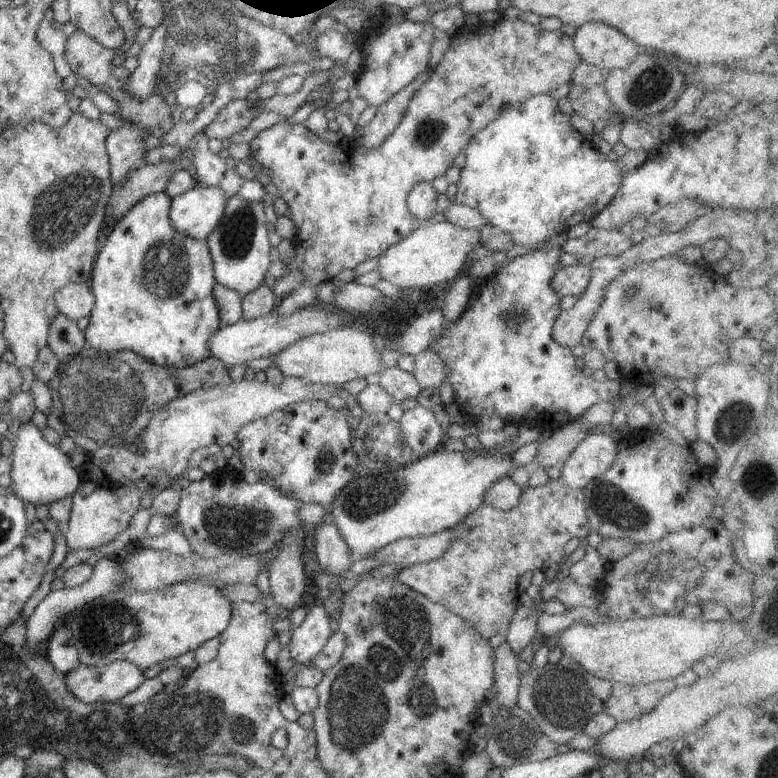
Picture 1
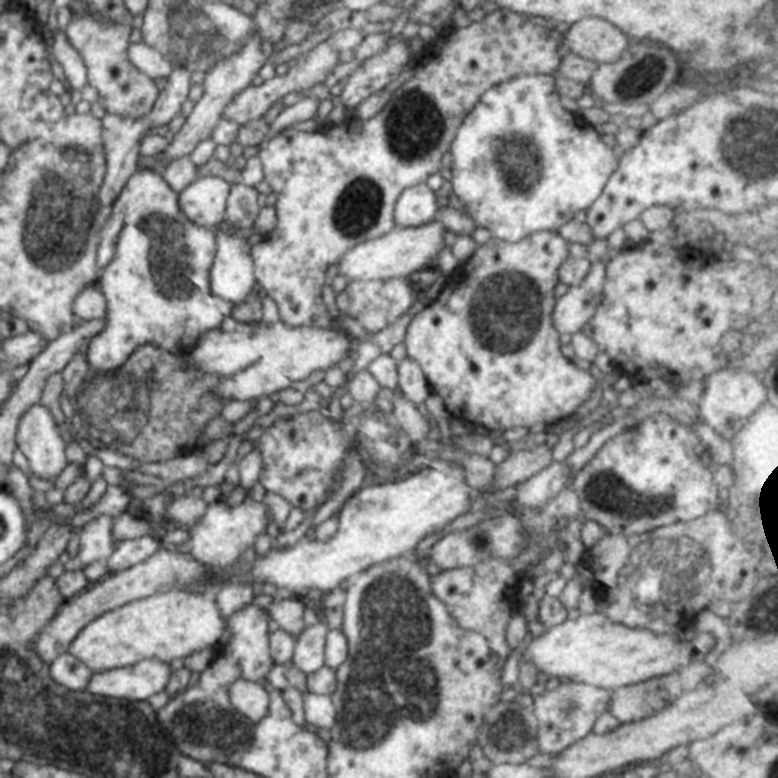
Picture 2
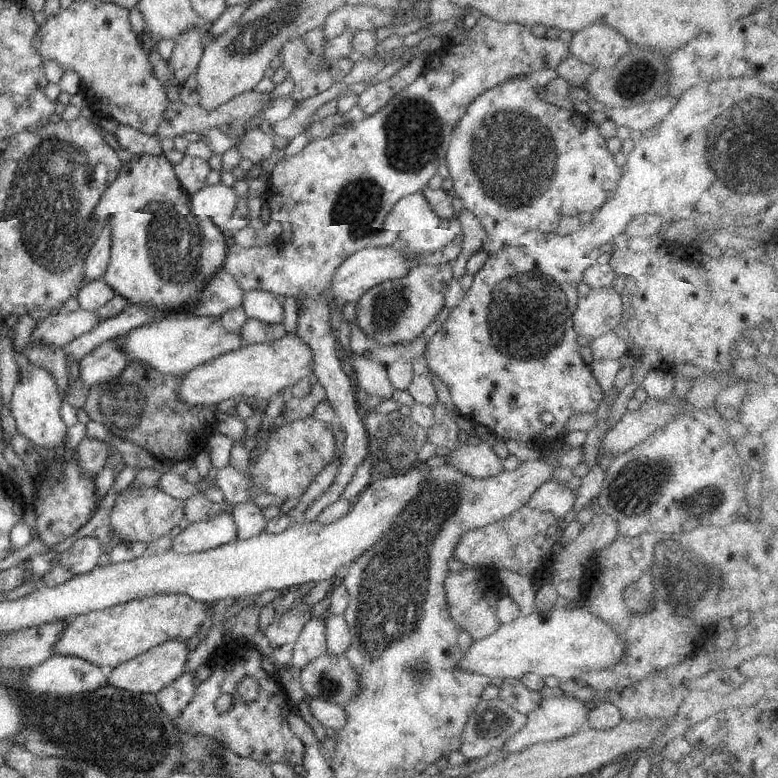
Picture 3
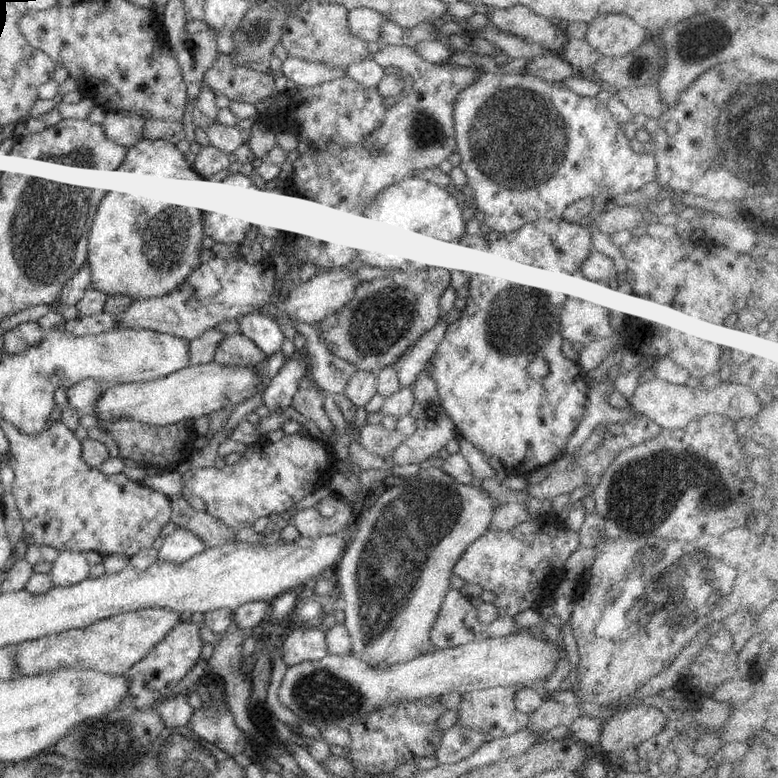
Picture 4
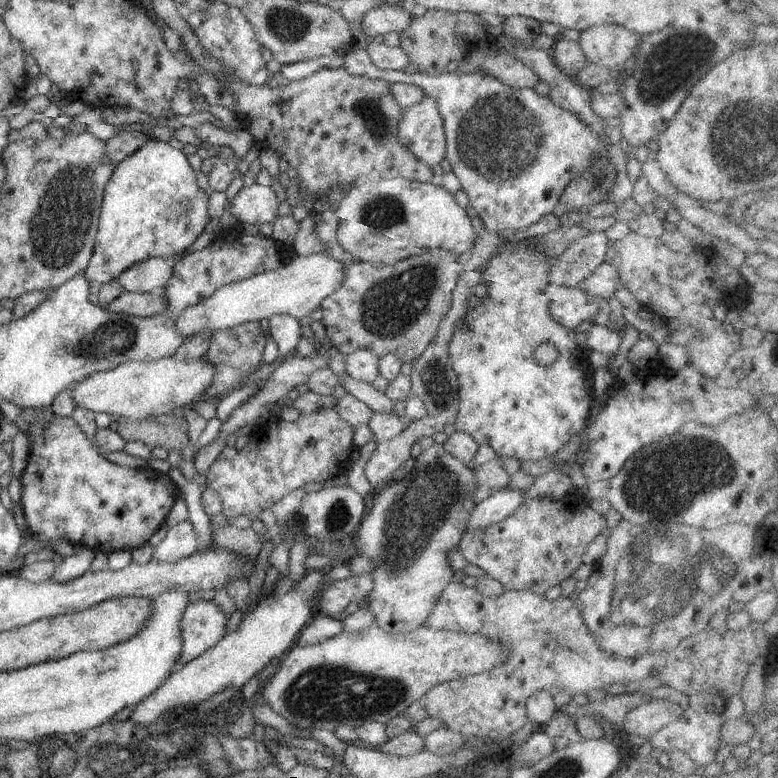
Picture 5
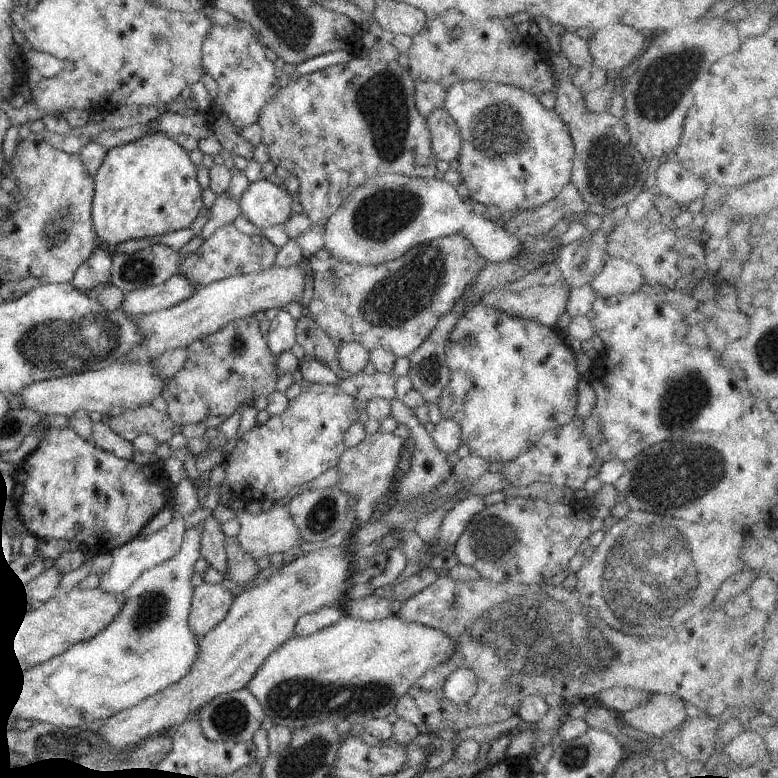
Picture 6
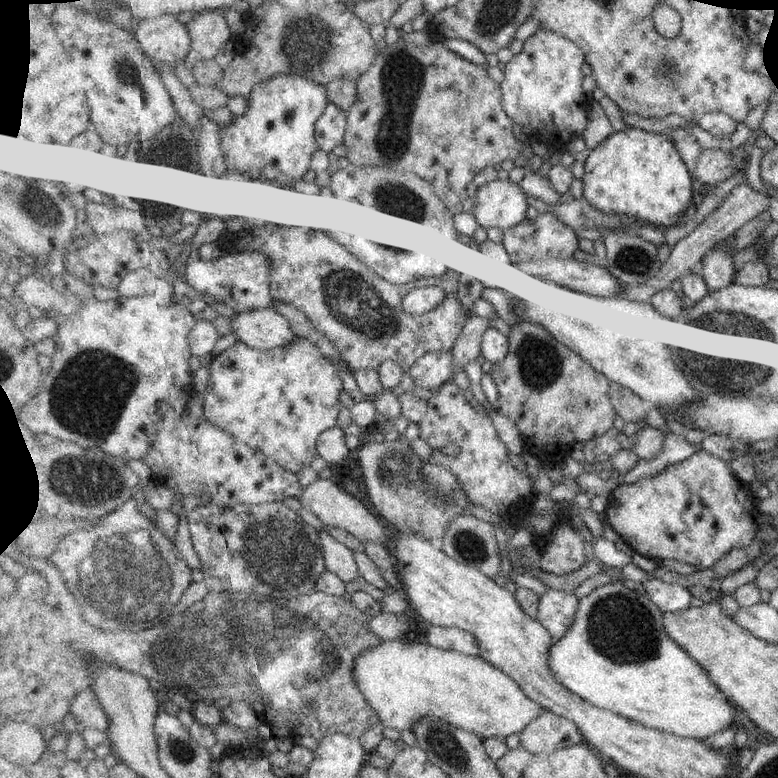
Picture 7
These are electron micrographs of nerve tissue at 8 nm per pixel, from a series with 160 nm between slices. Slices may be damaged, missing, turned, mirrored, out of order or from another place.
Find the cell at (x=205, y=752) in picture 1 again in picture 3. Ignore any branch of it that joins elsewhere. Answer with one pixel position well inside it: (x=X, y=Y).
(x=259, y=731)

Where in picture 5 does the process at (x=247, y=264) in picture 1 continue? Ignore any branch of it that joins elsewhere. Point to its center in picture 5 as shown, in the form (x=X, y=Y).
(x=286, y=331)

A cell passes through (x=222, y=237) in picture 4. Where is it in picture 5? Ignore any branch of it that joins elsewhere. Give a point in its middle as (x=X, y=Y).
(x=257, y=204)

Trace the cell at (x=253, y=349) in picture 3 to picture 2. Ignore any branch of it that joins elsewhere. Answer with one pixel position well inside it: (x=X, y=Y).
(x=293, y=354)

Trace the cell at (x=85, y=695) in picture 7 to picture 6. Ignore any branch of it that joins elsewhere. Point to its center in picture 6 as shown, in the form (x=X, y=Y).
(x=663, y=713)

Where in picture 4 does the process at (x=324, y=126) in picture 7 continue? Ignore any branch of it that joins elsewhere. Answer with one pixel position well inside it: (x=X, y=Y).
(x=330, y=186)

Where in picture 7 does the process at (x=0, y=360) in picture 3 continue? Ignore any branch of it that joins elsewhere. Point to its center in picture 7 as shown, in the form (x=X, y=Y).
(x=696, y=512)

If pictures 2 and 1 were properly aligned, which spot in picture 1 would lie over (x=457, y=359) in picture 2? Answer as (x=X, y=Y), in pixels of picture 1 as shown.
(x=465, y=365)

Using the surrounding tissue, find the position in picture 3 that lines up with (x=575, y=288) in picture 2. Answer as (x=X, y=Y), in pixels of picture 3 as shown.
(x=592, y=295)

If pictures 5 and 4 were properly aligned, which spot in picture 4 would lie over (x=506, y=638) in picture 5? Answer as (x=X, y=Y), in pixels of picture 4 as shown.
(x=497, y=650)

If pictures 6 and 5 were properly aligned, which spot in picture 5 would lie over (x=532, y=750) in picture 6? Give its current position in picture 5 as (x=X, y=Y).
(x=538, y=752)

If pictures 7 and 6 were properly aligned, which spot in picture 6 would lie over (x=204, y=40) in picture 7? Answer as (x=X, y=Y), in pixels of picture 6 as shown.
(x=578, y=49)

